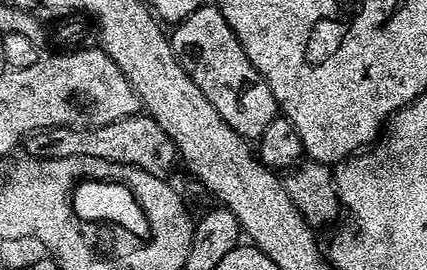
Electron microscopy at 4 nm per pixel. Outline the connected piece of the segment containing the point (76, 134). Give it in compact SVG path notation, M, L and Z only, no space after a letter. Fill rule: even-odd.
M147 114L127 116L118 122L110 122L97 128L40 128L31 132L22 141L22 148L33 160L53 160L54 158L106 158L112 162L122 162L138 166L148 174L171 177L172 167L178 164L176 143L169 138L166 130Z

